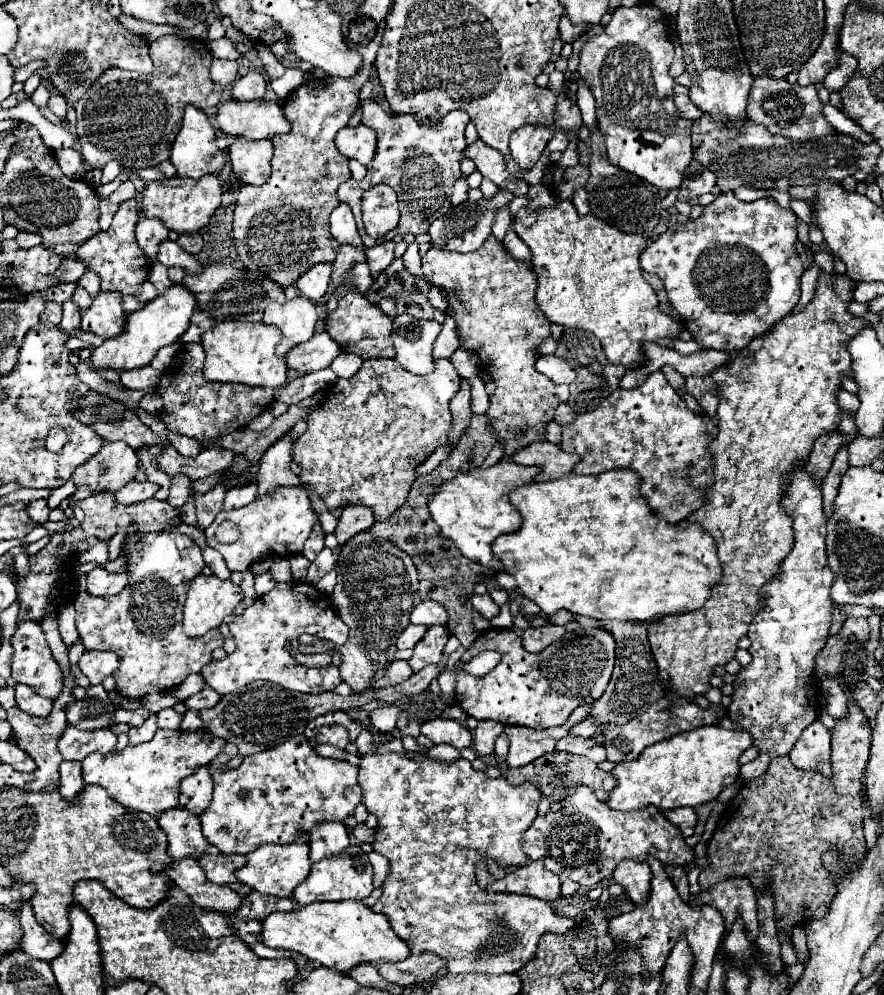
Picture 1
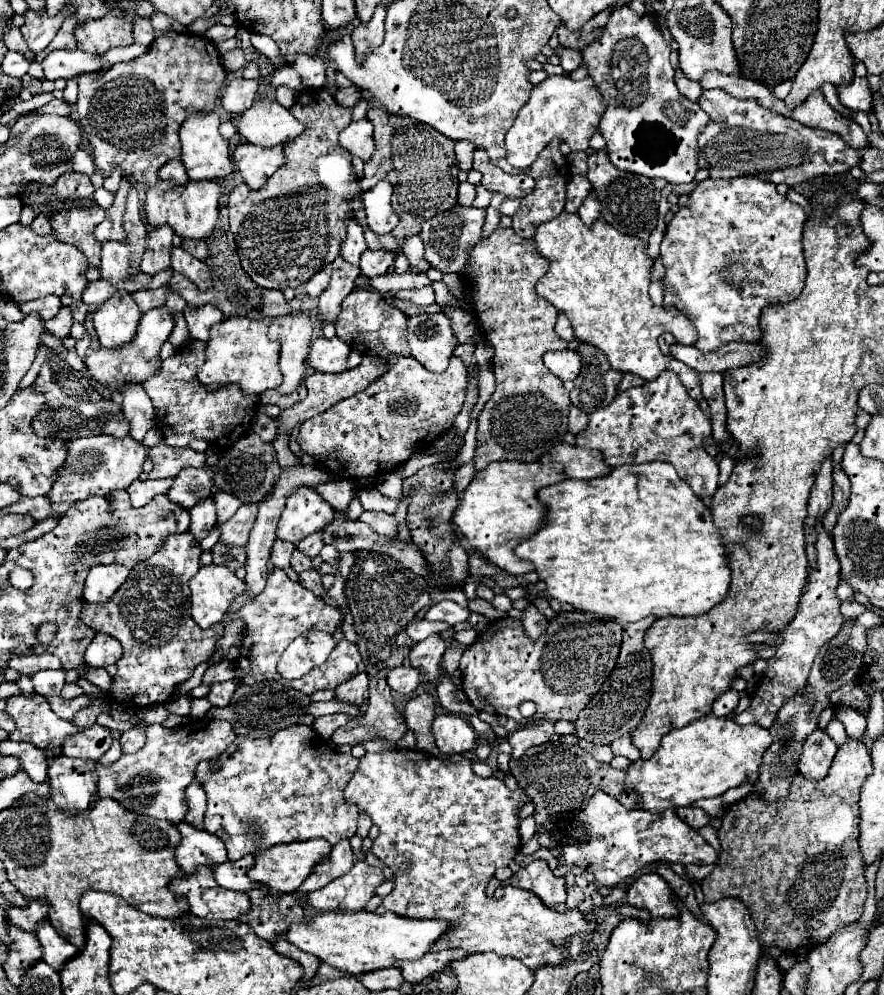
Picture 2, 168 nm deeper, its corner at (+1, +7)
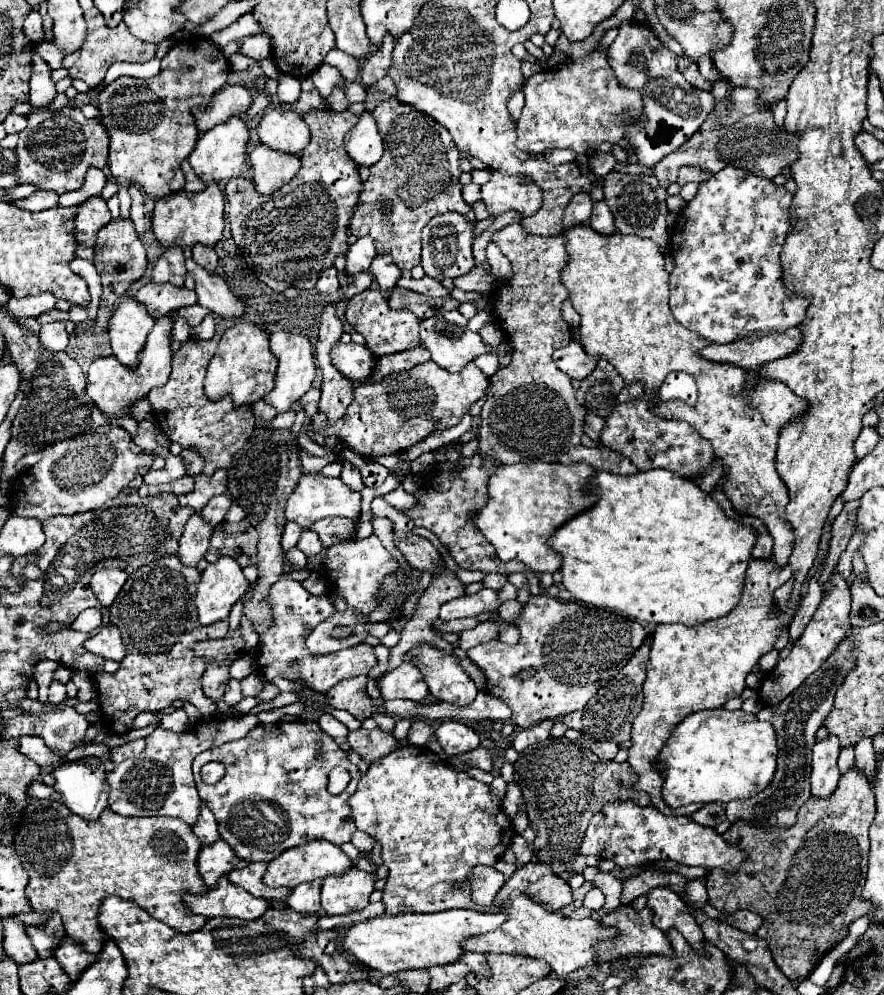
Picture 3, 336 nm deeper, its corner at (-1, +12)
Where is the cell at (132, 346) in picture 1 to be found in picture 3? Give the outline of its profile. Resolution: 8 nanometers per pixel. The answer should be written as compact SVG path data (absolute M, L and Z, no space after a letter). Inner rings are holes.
M169 316L157 318L153 330L149 332L147 344L145 348L139 352L139 364L135 368L129 366L121 366L119 360L115 356L103 356L91 362L89 372L87 372L87 396L109 416L115 418L119 416L123 410L129 410L129 406L139 400L145 398L147 392L153 386L161 386L169 380L171 374L171 330L173 330L173 320Z

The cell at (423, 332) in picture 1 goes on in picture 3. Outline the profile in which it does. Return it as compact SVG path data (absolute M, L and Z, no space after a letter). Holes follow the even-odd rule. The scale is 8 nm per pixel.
M453 310L453 312L445 312L441 316L431 316L431 318L425 318L421 320L419 324L419 338L421 338L421 344L431 352L431 360L437 362L441 368L449 370L449 372L459 372L467 362L471 362L475 356L479 354L485 354L487 348L485 344L481 342L481 336L471 332L467 328L467 320L461 316L459 310Z

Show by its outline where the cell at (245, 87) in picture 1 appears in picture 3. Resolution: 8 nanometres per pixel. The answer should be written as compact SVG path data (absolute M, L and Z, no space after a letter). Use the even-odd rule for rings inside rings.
M231 84L213 96L209 108L193 108L199 132L225 122L231 116L243 114L251 106L251 92L241 84Z

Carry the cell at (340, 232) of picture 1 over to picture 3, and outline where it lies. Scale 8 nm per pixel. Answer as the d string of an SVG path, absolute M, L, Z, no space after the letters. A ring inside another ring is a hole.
M369 236L357 238L357 242L351 244L347 254L345 254L345 258L347 258L347 268L345 268L347 274L357 274L357 272L369 270L371 260L375 258L375 254L377 254L377 250L375 250L373 240Z

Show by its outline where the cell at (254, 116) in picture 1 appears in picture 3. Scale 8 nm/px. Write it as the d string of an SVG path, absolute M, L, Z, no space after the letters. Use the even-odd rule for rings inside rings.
M271 106L263 114L257 134L265 146L287 154L299 154L311 138L309 126L303 122L301 114L281 106Z

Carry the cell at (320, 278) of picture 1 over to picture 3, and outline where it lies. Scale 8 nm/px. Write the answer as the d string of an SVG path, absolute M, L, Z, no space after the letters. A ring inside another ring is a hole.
M327 268L323 274L321 274L321 278L317 280L317 292L321 292L321 294L331 294L331 292L335 292L337 288L339 288L339 280L337 280L337 270L335 268Z

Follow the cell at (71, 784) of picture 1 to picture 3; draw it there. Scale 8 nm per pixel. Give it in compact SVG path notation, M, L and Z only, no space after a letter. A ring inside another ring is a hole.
M89 756L89 758L81 758L75 762L63 762L53 770L55 776L55 790L61 796L61 802L75 812L77 816L85 818L85 820L97 820L99 814L107 808L107 796L109 796L109 786L105 780L105 768L103 762Z

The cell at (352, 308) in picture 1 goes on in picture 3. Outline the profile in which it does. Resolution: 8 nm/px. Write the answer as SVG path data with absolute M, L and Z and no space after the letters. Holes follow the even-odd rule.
M369 288L369 290L353 296L347 302L345 318L353 326L353 330L359 332L367 340L367 348L375 356L403 352L403 350L409 350L409 348L417 348L421 344L419 342L419 318L413 316L413 312L409 312L409 310L389 308L387 300L383 298L383 294L379 290Z

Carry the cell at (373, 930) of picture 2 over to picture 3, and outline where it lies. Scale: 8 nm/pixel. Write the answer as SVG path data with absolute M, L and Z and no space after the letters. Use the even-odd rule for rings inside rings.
M445 910L433 914L405 912L397 916L377 916L371 920L355 922L345 930L343 952L355 956L371 970L393 974L411 968L429 968L437 964L449 964L461 958L461 940L485 934L499 928L507 918L503 914L473 912L473 910Z

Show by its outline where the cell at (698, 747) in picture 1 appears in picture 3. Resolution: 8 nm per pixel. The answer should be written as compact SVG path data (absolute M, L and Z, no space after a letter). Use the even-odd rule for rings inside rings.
M701 710L685 716L673 730L655 760L655 768L663 774L663 800L669 808L681 808L691 802L731 802L737 798L749 798L763 790L775 772L777 758L777 738L775 730L767 722L759 722L755 714L745 714L743 710Z

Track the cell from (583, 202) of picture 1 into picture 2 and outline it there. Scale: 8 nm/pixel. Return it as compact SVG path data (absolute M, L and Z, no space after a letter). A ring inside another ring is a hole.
M595 191L583 201L583 205L581 205L581 209L579 209L579 217L581 217L581 221L585 223L585 225L593 225L597 219L601 219L601 205L599 205L599 201L597 201L597 197L595 197Z

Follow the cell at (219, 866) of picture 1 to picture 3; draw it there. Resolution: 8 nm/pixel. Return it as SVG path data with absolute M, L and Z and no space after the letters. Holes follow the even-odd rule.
M253 862L253 864L247 864L245 868L239 868L239 870L233 870L227 878L231 884L237 884L241 888L245 888L249 894L253 896L259 896L259 898L265 898L265 900L287 900L289 896L289 888L269 888L261 882L263 878L263 872L265 872L265 864L261 862Z

